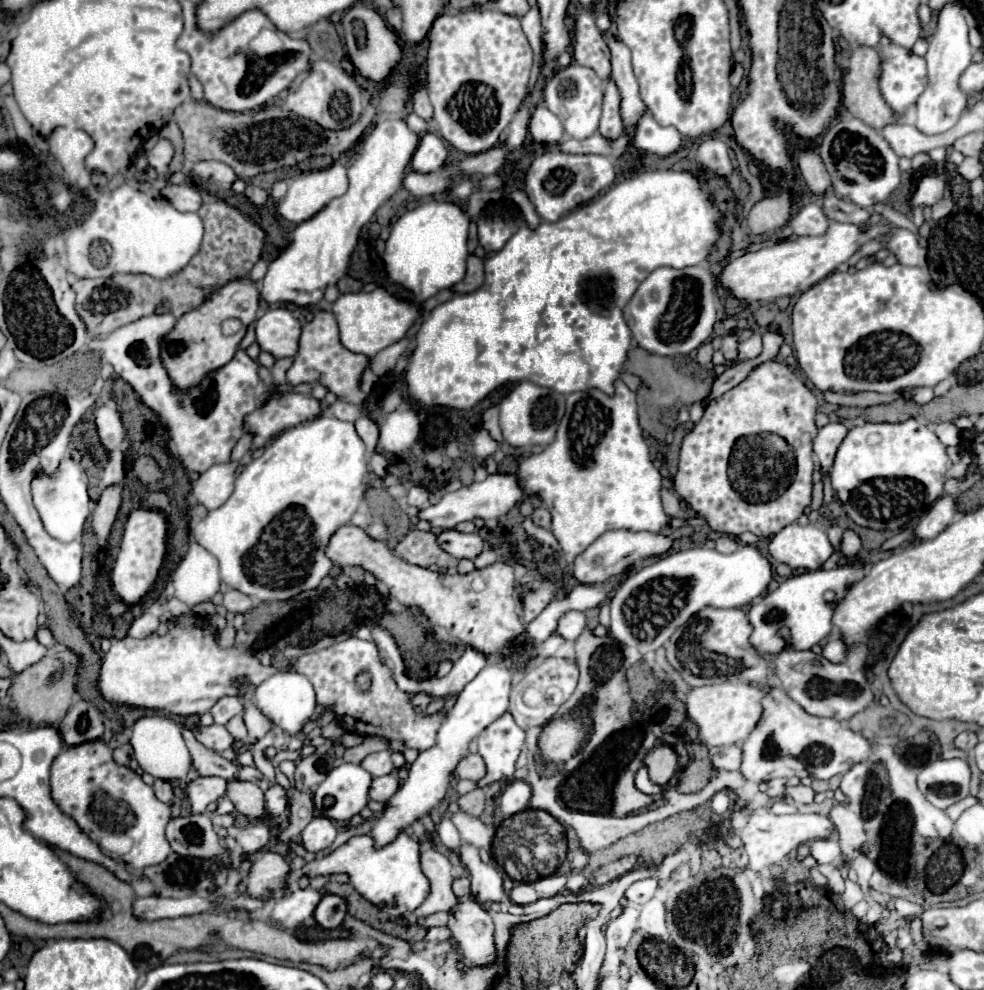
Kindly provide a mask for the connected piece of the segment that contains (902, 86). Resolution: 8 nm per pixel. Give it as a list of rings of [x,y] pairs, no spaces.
[[[882,38],[880,52],[882,96],[894,112],[906,114],[926,88],[926,62],[920,56],[912,56],[906,48],[892,44],[888,38]]]

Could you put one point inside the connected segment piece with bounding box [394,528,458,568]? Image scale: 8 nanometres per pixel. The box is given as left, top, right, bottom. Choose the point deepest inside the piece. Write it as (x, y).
(420, 548)

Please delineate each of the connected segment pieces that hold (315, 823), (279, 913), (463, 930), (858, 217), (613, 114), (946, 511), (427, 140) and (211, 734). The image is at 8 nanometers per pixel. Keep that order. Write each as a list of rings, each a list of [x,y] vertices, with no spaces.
[[[316,816],[302,830],[302,846],[308,852],[318,854],[320,850],[324,850],[326,846],[330,846],[334,842],[336,834],[338,834],[338,828],[336,828],[336,824],[332,820],[328,820],[324,816]]]
[[[294,888],[288,896],[280,898],[270,914],[270,920],[282,924],[288,930],[296,930],[304,924],[306,918],[314,914],[316,904],[320,902],[322,894],[312,888]]]
[[[472,896],[458,898],[456,906],[450,910],[448,928],[452,930],[452,938],[460,942],[462,956],[472,966],[484,968],[496,962],[494,922]]]
[[[828,194],[822,200],[822,208],[830,220],[836,222],[850,222],[850,224],[862,224],[868,220],[870,210],[868,208],[856,208],[856,204],[848,204],[848,200],[842,200],[836,204],[836,196]]]
[[[606,80],[602,120],[600,120],[598,132],[600,132],[600,136],[608,136],[608,140],[616,140],[616,136],[620,136],[620,132],[624,132],[624,124],[620,118],[620,94],[612,80]]]
[[[940,496],[932,508],[928,510],[928,514],[916,524],[914,528],[914,542],[926,542],[936,538],[954,518],[956,514],[956,498],[950,496]]]
[[[426,132],[412,156],[410,168],[416,172],[436,172],[444,166],[448,156],[446,143],[440,136]]]
[[[218,724],[196,730],[196,740],[214,752],[224,752],[234,746],[232,734],[226,730],[226,726],[218,726]]]

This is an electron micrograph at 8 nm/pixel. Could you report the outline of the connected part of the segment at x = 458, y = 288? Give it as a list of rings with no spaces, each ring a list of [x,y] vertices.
[[[468,256],[468,270],[462,282],[452,286],[454,292],[474,292],[482,286],[484,282],[484,260],[478,256]]]

